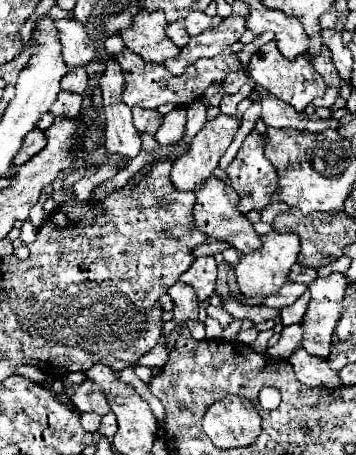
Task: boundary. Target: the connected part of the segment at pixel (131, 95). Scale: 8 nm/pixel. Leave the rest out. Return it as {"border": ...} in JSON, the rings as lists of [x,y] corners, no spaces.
{"border":[[[123,49],[119,55],[115,55],[119,65],[125,71],[125,89],[123,89],[123,101],[127,107],[143,107],[143,109],[155,109],[163,103],[171,103],[175,107],[187,107],[193,101],[201,99],[203,91],[213,83],[223,83],[225,77],[231,71],[239,71],[239,63],[235,53],[225,51],[213,59],[195,61],[195,65],[187,67],[187,73],[181,77],[171,75],[161,63],[145,63],[137,53],[131,53],[129,49]]]}

